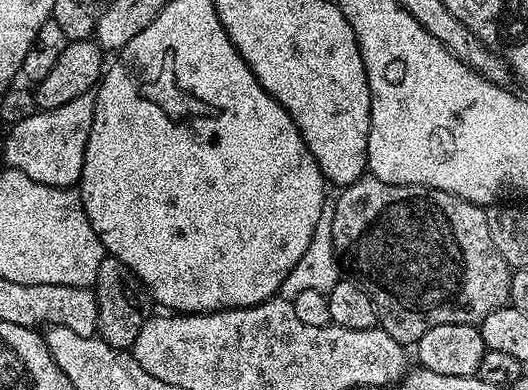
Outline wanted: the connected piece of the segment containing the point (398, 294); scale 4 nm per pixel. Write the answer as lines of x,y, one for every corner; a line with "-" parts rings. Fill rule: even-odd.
364,174
349,187
340,188
333,208
333,244
352,278
365,284
377,310
380,330
402,345
413,345
427,329
448,323
481,324
487,313
509,303
509,263
495,249
487,229
485,207
430,187
404,187

